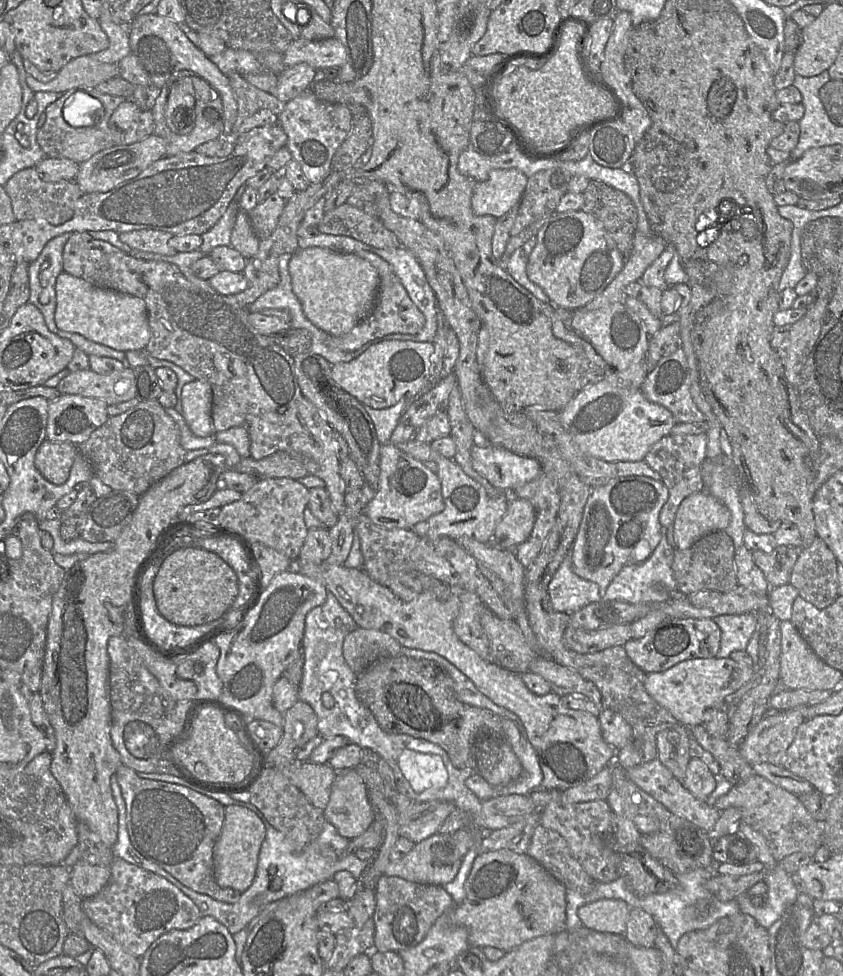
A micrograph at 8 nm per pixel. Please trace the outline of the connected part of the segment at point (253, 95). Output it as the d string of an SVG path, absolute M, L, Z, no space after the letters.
M233 72L227 76L229 77L238 104L234 133L231 136L234 141L243 135L243 133L236 132L236 130L249 116L261 109L268 109L274 114L279 115L285 109L286 103L280 101L269 92L265 92L255 87L241 74Z

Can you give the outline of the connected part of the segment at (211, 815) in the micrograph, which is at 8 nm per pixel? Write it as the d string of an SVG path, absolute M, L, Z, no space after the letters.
M124 764L117 769L116 777L126 803L126 826L135 849L195 892L236 903L241 892L219 886L214 875L213 849L222 831L225 806L183 785L143 779Z

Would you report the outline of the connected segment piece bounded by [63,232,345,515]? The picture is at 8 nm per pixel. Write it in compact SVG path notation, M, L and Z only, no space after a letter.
M88 232L74 233L67 241L63 251L63 271L72 276L81 278L96 287L115 290L143 299L147 306L148 322L151 331L151 337L146 347L147 353L154 358L173 362L196 379L206 381L212 386L212 419L215 433L238 426L246 428L251 442L250 456L255 460L263 459L276 452L289 453L304 464L309 475L317 476L325 482L325 489L329 494L334 511L338 515L344 512L345 488L340 476L341 461L336 455L336 447L333 440L333 428L325 420L319 409L303 396L298 384L293 357L286 353L283 348L276 343L271 335L263 335L251 325L248 319L250 314L249 310L246 307L240 306L234 295L222 295L218 292L207 293L188 281L176 265L165 261L134 258L106 241L94 239Z

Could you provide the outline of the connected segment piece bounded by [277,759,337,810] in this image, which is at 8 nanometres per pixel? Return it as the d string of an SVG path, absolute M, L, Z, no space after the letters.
M295 759L286 766L277 767L295 785L315 807L324 810L329 802L331 787L337 772L328 764L315 764L310 761Z

